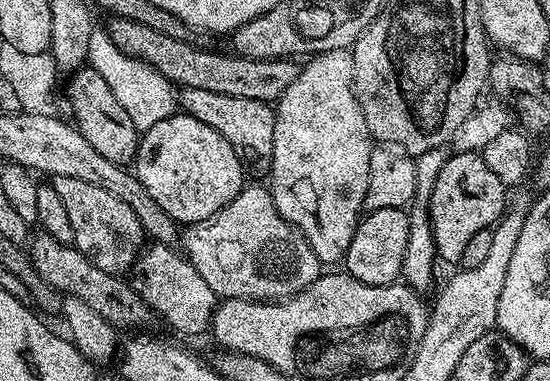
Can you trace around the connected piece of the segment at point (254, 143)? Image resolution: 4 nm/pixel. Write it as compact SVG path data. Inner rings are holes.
M181 89L179 93L179 105L189 116L199 119L199 123L207 123L207 127L211 127L215 131L219 131L223 135L223 139L227 139L227 143L231 143L231 147L239 156L246 166L254 165L261 171L268 170L271 159L273 158L273 128L275 127L275 119L273 118L275 109L272 104L260 101L259 99L235 99L235 95L218 95L215 91L199 91L198 89Z

